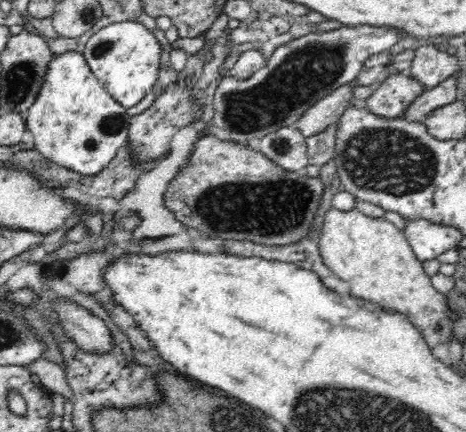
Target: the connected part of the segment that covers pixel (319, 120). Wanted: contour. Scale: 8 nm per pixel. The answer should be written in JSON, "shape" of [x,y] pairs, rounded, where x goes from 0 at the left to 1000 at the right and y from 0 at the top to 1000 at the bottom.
{"shape":[[[764,190],[736,194],[732,204],[715,208],[710,218],[667,245],[642,278],[631,296],[642,301],[657,319],[695,306],[706,292],[721,287],[727,271],[749,248],[751,231],[760,227],[758,208],[768,197]]]}

